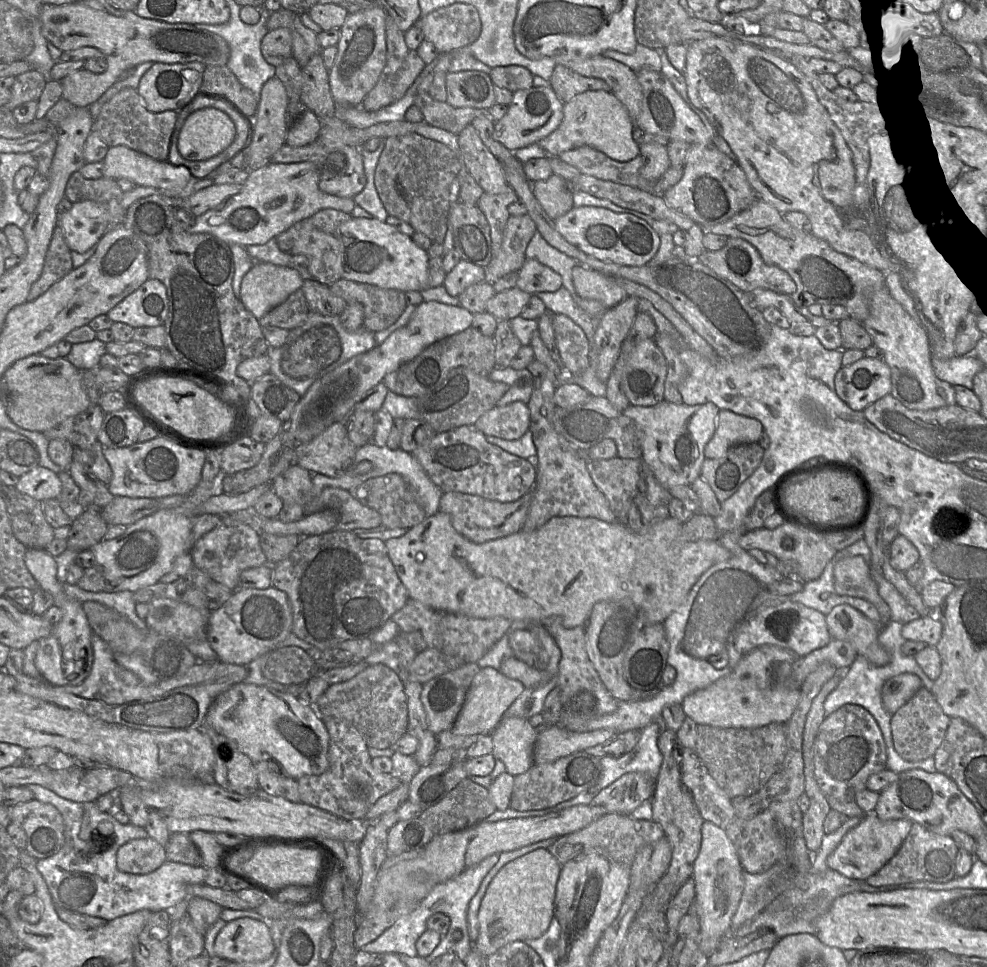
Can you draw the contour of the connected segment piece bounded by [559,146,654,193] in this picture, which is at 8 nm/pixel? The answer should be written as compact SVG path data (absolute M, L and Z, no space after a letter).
M580 146L562 152L559 157L561 161L576 167L581 175L653 193L654 182L641 175L643 165L641 155L627 162L618 162L592 147Z

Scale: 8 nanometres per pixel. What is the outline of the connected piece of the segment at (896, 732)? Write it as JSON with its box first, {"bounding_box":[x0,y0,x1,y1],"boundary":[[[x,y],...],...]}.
{"bounding_box":[891,687,951,762],"boundary":[[[921,687],[891,719],[891,733],[896,752],[905,760],[917,762],[933,757],[943,742],[951,718],[946,715],[933,694]]]}

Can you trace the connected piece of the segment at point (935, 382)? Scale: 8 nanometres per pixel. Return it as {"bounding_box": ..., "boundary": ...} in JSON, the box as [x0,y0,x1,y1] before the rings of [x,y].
{"bounding_box":[862,285,957,410],"boundary":[[[886,285],[870,294],[869,314],[862,325],[872,337],[873,345],[883,351],[883,360],[891,370],[891,394],[894,398],[915,410],[931,410],[957,404],[953,385],[939,379],[934,373],[926,329],[891,296]]]}

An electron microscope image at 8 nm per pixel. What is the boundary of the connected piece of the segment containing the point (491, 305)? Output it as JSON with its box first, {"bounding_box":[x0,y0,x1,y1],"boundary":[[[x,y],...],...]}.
{"bounding_box":[486,287,531,321],"boundary":[[[518,287],[504,292],[496,293],[486,307],[486,311],[495,316],[499,321],[511,321],[521,315],[524,306],[531,298],[531,294]]]}

